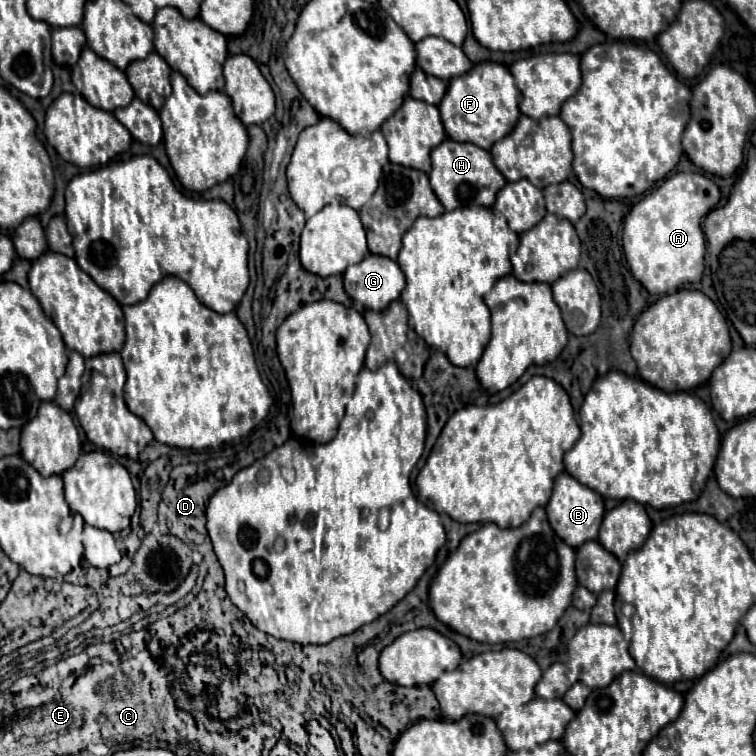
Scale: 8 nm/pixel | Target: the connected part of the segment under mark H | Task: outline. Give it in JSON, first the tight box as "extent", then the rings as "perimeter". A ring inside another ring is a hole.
{"extent":[430,138,506,210],"perimeter":[[[446,138],[440,146],[432,150],[432,172],[430,172],[430,186],[446,210],[456,210],[462,206],[494,206],[496,192],[506,186],[506,178],[498,172],[492,162],[492,156],[474,146],[462,144]]]}

